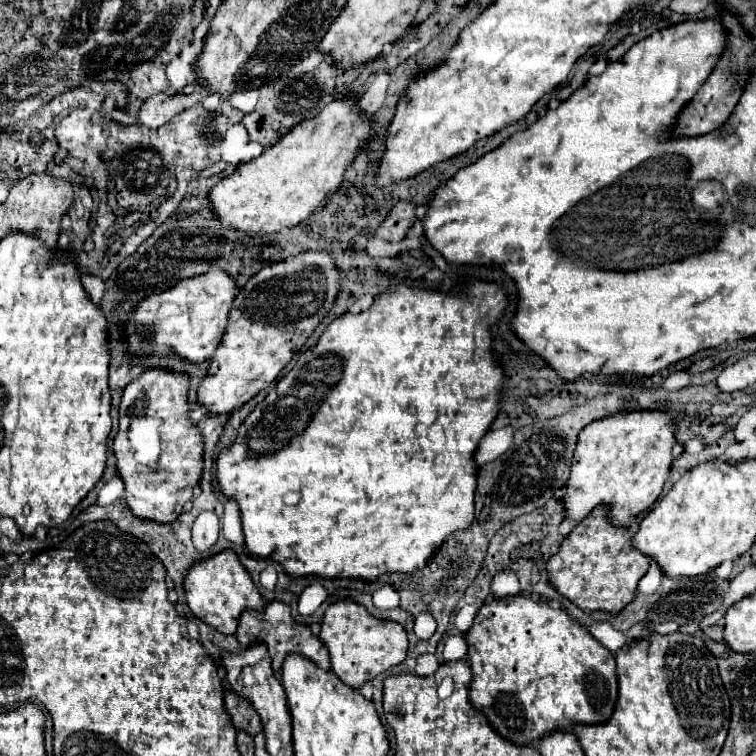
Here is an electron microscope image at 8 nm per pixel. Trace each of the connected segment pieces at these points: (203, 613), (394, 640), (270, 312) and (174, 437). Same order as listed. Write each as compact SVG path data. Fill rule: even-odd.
M225 549L219 555L213 555L205 561L199 561L191 573L187 573L187 581L183 583L185 593L187 593L187 603L191 613L201 619L203 623L215 627L223 635L235 635L239 617L245 609L263 613L265 611L265 601L261 599L257 587L251 581L251 575L243 569L239 563L235 551Z
M337 601L329 605L321 625L321 643L331 655L331 669L349 687L359 689L365 681L399 665L407 657L407 633L399 623L379 621L365 607L353 601Z
M303 251L287 261L269 263L257 275L253 275L247 285L237 293L233 307L229 311L227 327L219 347L215 349L207 375L197 387L197 401L199 405L207 407L209 413L231 413L253 399L261 389L273 385L279 377L283 367L293 359L293 355L303 347L321 319L329 313L335 297L339 291L339 269L335 267L333 259L325 251Z
M149 369L125 387L119 405L119 431L113 439L113 453L117 459L117 473L125 483L125 505L137 519L173 523L179 517L183 505L193 497L193 489L199 483L203 471L203 439L197 425L193 425L189 417L187 389L187 375L165 369Z

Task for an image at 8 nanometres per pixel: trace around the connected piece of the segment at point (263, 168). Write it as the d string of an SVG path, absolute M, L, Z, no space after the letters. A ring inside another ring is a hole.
M341 99L331 101L317 117L305 119L299 125L295 125L285 137L281 137L275 145L267 147L257 159L249 163L241 163L235 167L235 171L227 177L223 177L207 195L211 213L225 225L235 229L241 237L261 237L267 233L277 233L281 229L297 227L301 221L305 221L311 213L315 213L321 203L337 191L337 187L343 181L345 169L351 165L353 157L357 155L361 141L367 141L371 137L371 127L365 117L361 117L359 111L353 109L355 99Z

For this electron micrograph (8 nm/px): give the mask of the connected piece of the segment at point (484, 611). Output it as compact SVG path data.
M525 595L493 599L479 609L465 637L469 641L467 661L473 669L469 701L513 745L531 745L553 731L573 731L575 725L601 725L611 719L619 695L615 655L563 609L555 609L549 603L535 603Z

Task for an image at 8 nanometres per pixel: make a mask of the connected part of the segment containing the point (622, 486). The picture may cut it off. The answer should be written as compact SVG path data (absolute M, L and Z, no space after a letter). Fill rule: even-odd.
M633 411L633 413L617 413L615 417L607 417L603 421L595 421L579 433L579 441L571 459L571 473L567 481L567 493L563 495L565 517L581 523L595 507L603 505L609 509L609 519L613 525L623 527L631 517L649 509L661 495L663 483L669 477L669 467L673 463L671 447L675 445L675 423L671 415L655 413L655 411Z

